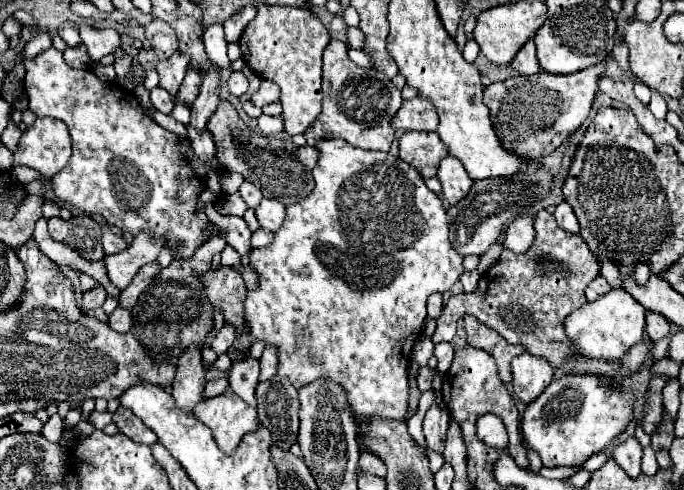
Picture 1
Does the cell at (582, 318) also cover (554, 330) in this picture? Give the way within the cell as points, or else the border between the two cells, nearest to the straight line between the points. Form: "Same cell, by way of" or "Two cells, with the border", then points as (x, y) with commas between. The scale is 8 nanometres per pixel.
Two cells, with the border (587, 301), (581, 308), (572, 312), (565, 321), (566, 334), (569, 339), (572, 339), (577, 351)

